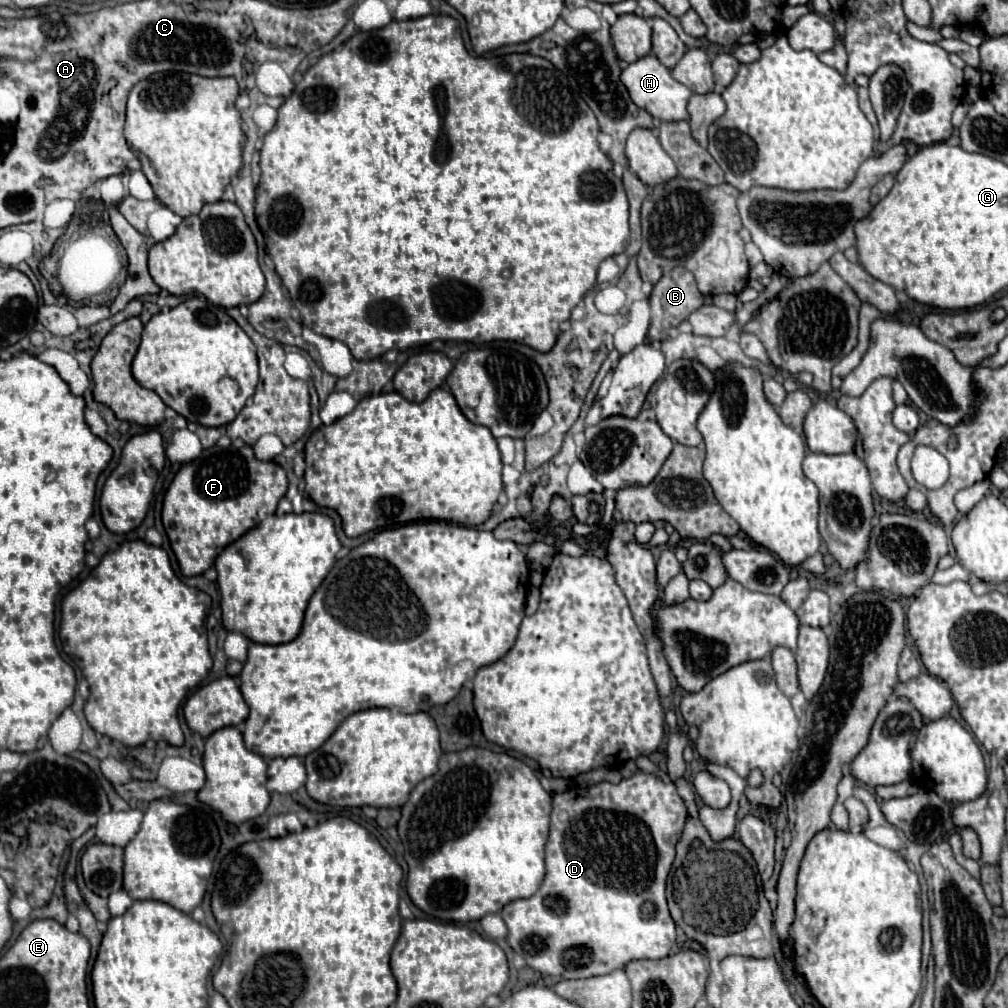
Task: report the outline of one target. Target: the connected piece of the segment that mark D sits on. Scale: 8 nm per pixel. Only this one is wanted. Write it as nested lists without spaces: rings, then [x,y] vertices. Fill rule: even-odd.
[[[638,770],[632,778],[626,778],[618,784],[612,782],[600,782],[588,788],[572,786],[566,792],[560,792],[552,800],[552,824],[550,824],[550,836],[546,842],[546,876],[538,888],[538,892],[530,898],[524,900],[514,900],[502,908],[502,920],[508,926],[508,944],[510,948],[520,954],[530,968],[534,968],[540,974],[548,976],[560,976],[560,978],[590,978],[590,976],[600,976],[608,974],[612,970],[624,968],[626,962],[630,960],[660,960],[666,958],[676,942],[676,924],[668,912],[668,902],[666,902],[666,878],[672,868],[674,856],[676,856],[676,844],[684,832],[688,818],[688,808],[680,794],[676,792],[674,782],[664,782],[658,774],[648,774]]]

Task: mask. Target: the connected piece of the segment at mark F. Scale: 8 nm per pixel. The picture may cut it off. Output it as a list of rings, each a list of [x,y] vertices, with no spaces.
[[[212,446],[202,450],[198,460],[184,464],[168,486],[162,508],[164,530],[182,574],[204,574],[226,544],[254,528],[260,518],[276,512],[286,488],[288,480],[284,468],[276,462],[256,460],[250,446]]]

